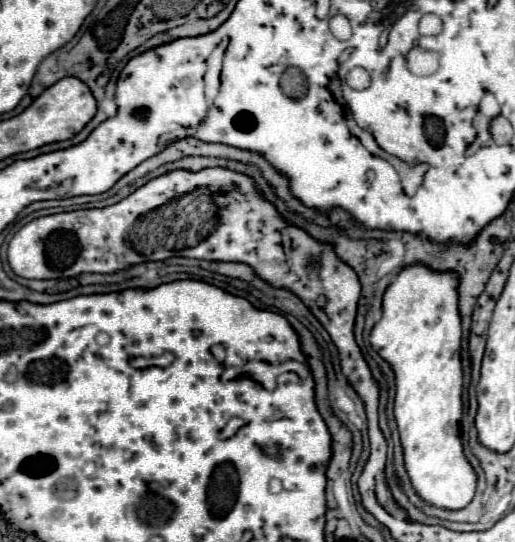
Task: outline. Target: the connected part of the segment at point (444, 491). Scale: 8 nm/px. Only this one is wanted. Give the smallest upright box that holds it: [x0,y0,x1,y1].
[370,269,476,511]

